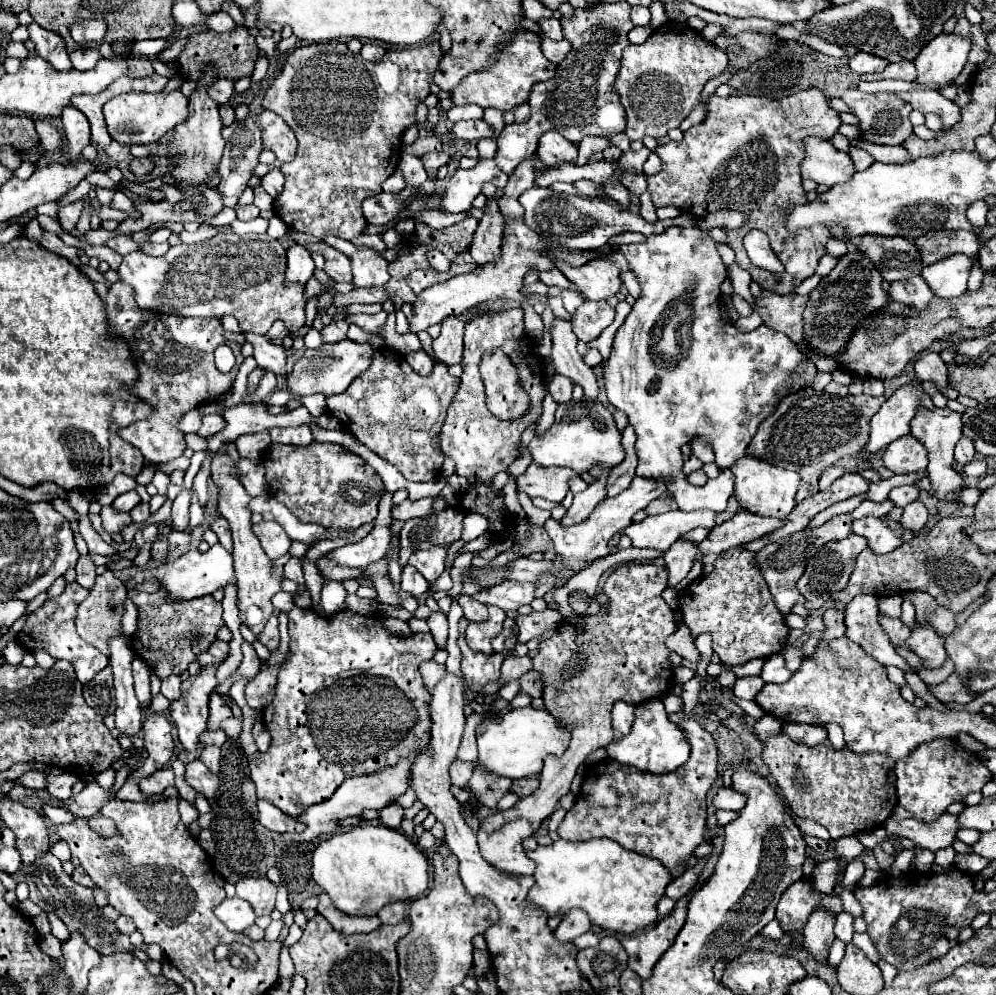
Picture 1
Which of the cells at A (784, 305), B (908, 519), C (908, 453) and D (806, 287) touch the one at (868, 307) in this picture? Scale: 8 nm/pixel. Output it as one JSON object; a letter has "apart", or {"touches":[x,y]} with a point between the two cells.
{"A":{"touches":[803,317]},"B":"apart","C":"apart","D":{"touches":[817,286]}}

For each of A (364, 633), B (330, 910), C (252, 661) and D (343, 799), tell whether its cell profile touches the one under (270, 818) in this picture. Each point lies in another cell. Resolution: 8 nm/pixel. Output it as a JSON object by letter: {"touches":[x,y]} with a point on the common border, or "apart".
{"A":{"touches":[279,808]},"B":"apart","C":"apart","D":{"touches":[304,827]}}

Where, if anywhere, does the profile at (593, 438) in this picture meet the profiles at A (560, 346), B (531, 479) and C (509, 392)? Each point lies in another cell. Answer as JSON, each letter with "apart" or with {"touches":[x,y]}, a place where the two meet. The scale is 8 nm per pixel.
{"A":{"touches":[592,399]},"B":{"touches":[556,465]},"C":"apart"}

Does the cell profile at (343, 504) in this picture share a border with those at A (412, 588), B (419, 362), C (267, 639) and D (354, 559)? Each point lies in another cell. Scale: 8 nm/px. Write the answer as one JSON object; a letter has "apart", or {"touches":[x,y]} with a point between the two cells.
{"A":"apart","B":"apart","C":"apart","D":{"touches":[378,505]}}

